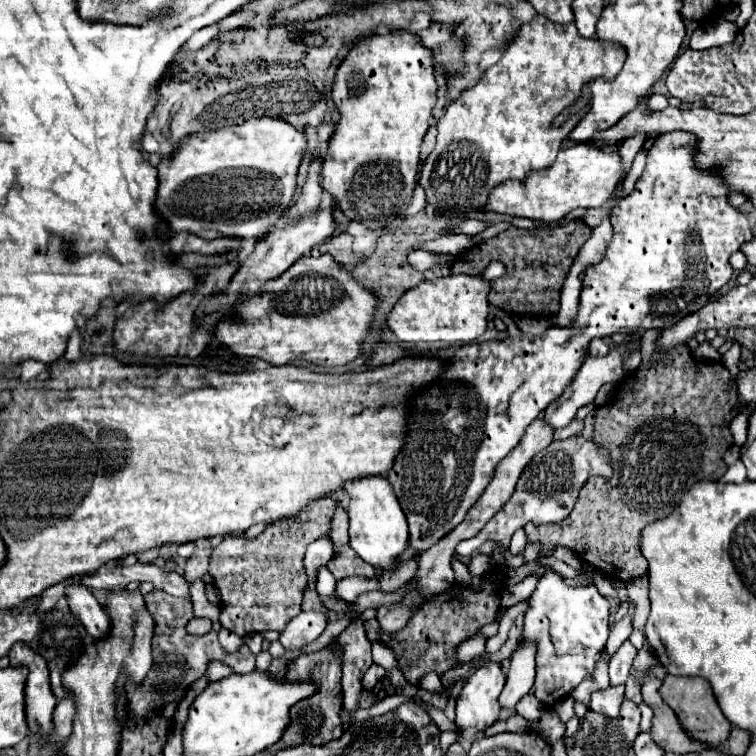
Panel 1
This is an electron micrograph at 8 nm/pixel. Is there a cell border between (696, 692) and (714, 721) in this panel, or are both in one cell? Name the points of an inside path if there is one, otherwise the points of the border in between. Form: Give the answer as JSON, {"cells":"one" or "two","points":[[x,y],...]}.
{"cells":"one","points":[[700,708]]}

